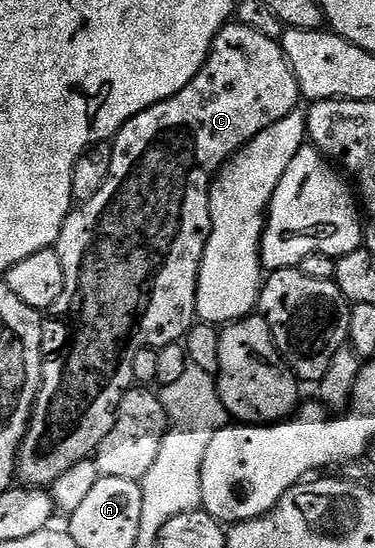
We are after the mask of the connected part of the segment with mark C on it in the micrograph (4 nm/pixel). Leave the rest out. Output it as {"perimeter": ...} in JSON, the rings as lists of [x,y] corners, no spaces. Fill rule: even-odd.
{"perimeter":[[[228,21],[217,33],[217,37],[211,46],[211,54],[207,56],[205,65],[177,93],[172,99],[164,103],[153,105],[145,109],[137,117],[133,117],[123,126],[111,143],[113,153],[113,165],[109,165],[109,181],[101,185],[101,193],[93,197],[93,201],[76,206],[68,215],[65,225],[59,234],[57,250],[61,257],[61,265],[65,271],[65,289],[61,297],[57,297],[55,304],[49,309],[49,322],[46,324],[46,339],[43,344],[43,385],[39,389],[39,396],[35,398],[35,410],[31,412],[31,423],[27,426],[27,432],[23,443],[19,446],[17,456],[17,475],[28,487],[40,489],[50,488],[77,461],[85,461],[94,456],[96,449],[105,441],[105,433],[113,429],[115,414],[119,412],[119,402],[123,400],[124,391],[131,390],[135,374],[131,366],[135,355],[148,349],[162,349],[171,343],[178,343],[186,336],[187,332],[195,326],[197,316],[195,314],[195,302],[197,301],[197,281],[201,261],[205,253],[207,238],[211,232],[211,218],[209,217],[209,197],[211,196],[211,182],[231,156],[247,144],[257,133],[269,129],[277,121],[289,117],[289,113],[300,106],[301,96],[297,77],[289,65],[289,61],[283,52],[280,40],[265,37],[265,33],[257,33],[257,29],[247,27],[238,21]]]}

